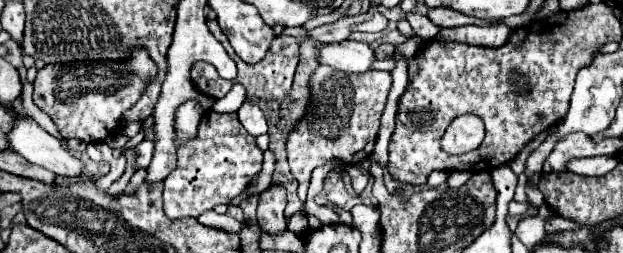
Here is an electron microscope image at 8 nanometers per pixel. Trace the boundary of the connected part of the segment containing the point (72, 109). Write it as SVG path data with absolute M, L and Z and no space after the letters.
M144 49L132 51L132 59L124 63L66 63L66 65L44 65L38 69L34 79L34 103L56 123L64 139L80 139L86 143L104 141L108 135L118 133L122 123L122 113L132 107L144 93L144 83L156 77L156 65L148 59Z

